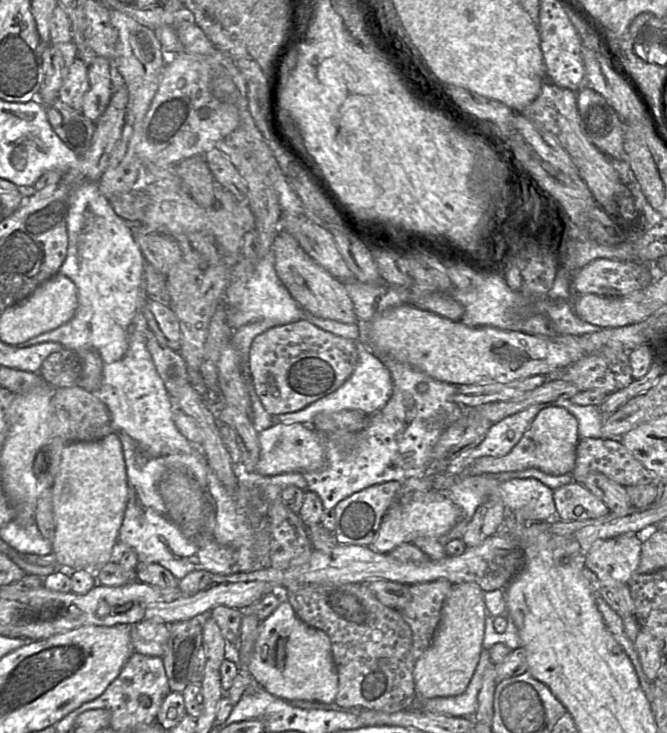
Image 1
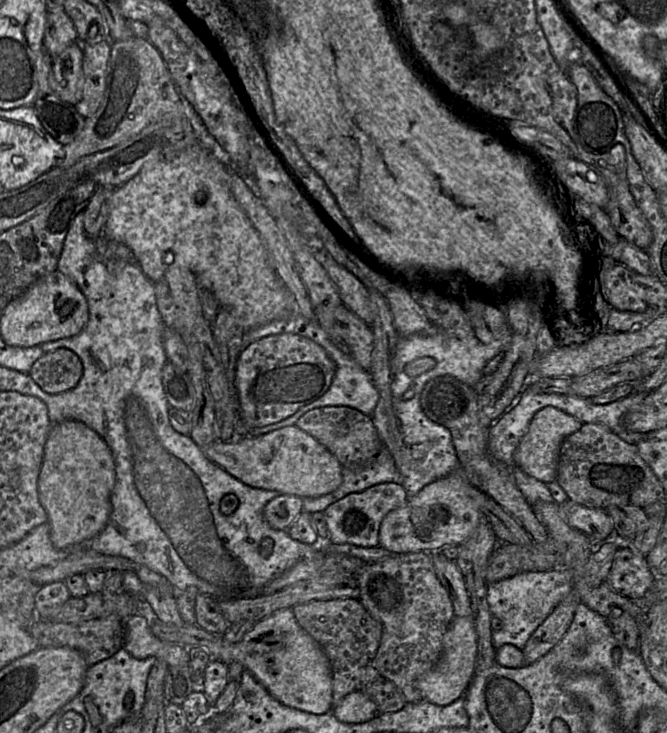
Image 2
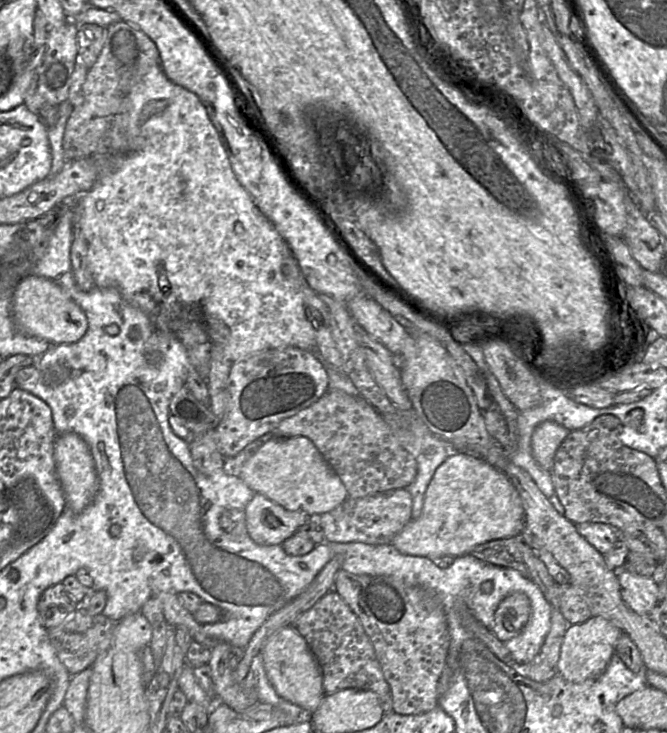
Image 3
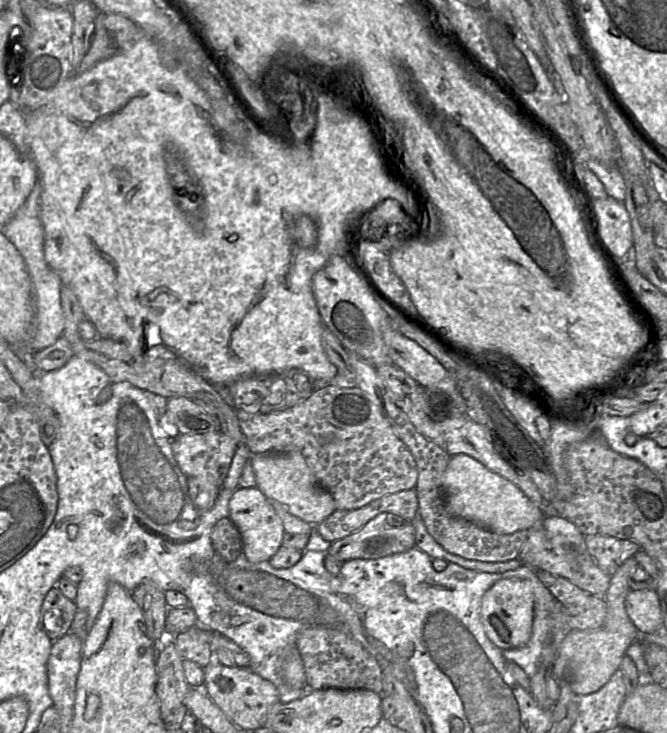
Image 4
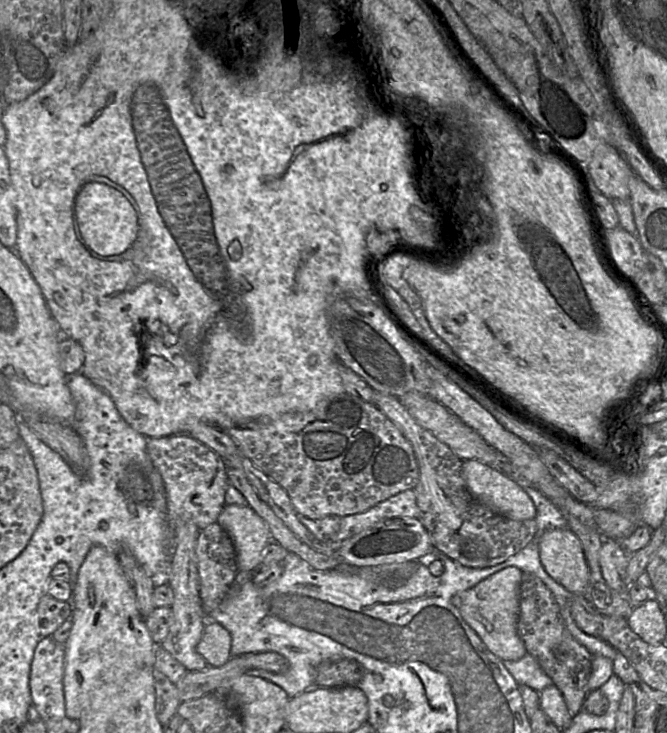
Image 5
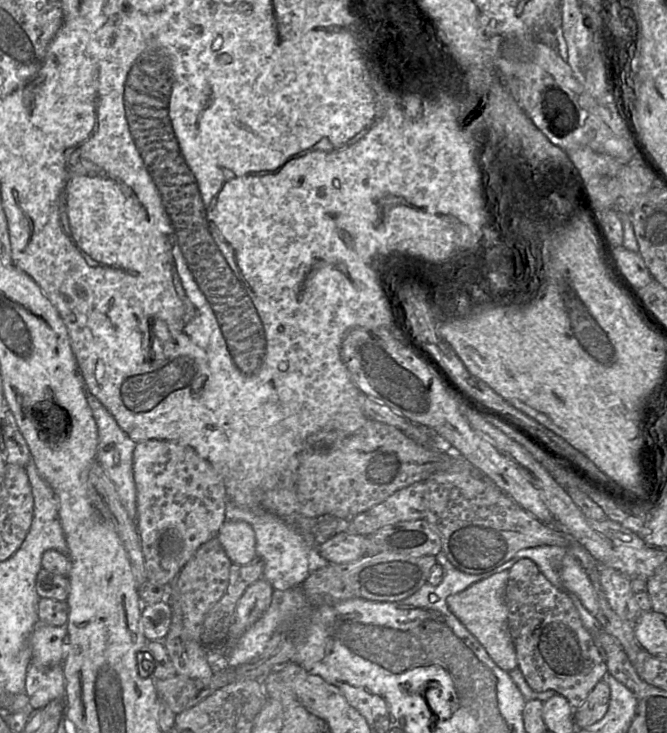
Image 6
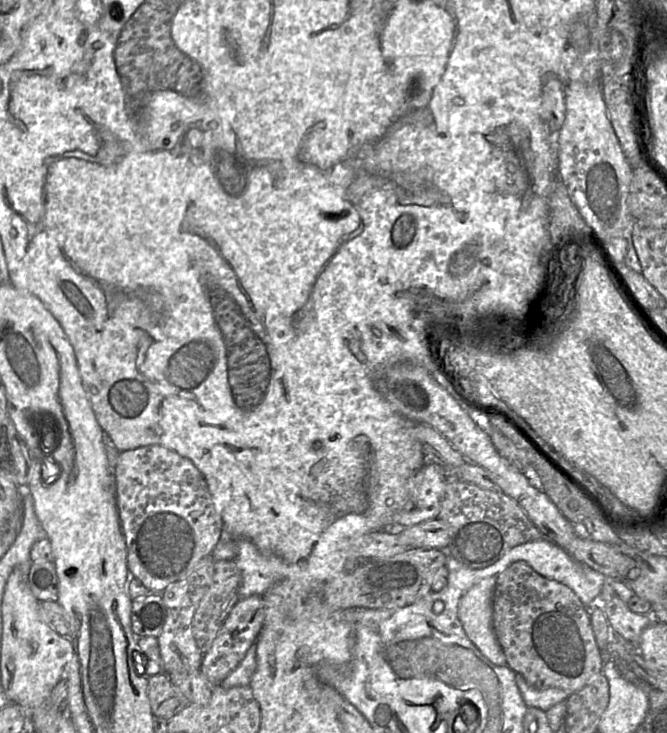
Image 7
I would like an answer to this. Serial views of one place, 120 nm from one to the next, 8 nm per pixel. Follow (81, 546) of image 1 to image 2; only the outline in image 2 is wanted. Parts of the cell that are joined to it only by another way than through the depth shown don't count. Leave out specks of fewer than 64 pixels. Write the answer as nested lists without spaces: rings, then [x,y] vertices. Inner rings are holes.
[[[67,420],[52,425],[38,477],[39,500],[48,516],[50,539],[59,550],[73,550],[97,536],[111,513],[115,462],[105,440],[82,422]]]

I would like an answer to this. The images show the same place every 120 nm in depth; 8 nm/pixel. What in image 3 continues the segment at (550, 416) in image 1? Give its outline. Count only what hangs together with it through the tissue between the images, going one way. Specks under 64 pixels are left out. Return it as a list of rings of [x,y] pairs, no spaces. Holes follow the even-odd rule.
[[[551,420],[541,422],[534,429],[531,438],[532,455],[543,469],[552,470],[555,454],[569,433],[563,425]]]

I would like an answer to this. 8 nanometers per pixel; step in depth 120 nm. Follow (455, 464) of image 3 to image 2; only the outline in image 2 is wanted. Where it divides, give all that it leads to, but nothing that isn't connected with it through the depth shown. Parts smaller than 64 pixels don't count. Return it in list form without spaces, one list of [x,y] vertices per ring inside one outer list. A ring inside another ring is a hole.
[[[461,466],[453,473],[423,487],[414,497],[392,511],[382,520],[379,530],[379,546],[392,553],[435,552],[448,545],[459,546],[478,527],[484,516],[480,508],[481,491],[463,474]]]

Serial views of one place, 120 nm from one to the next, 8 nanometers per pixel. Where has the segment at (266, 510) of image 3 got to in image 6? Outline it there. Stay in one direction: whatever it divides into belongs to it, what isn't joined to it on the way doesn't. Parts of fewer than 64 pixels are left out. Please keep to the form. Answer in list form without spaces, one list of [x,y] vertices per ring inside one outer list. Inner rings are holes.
[[[225,520],[217,537],[232,563],[245,565],[255,560],[256,536],[248,522]]]

